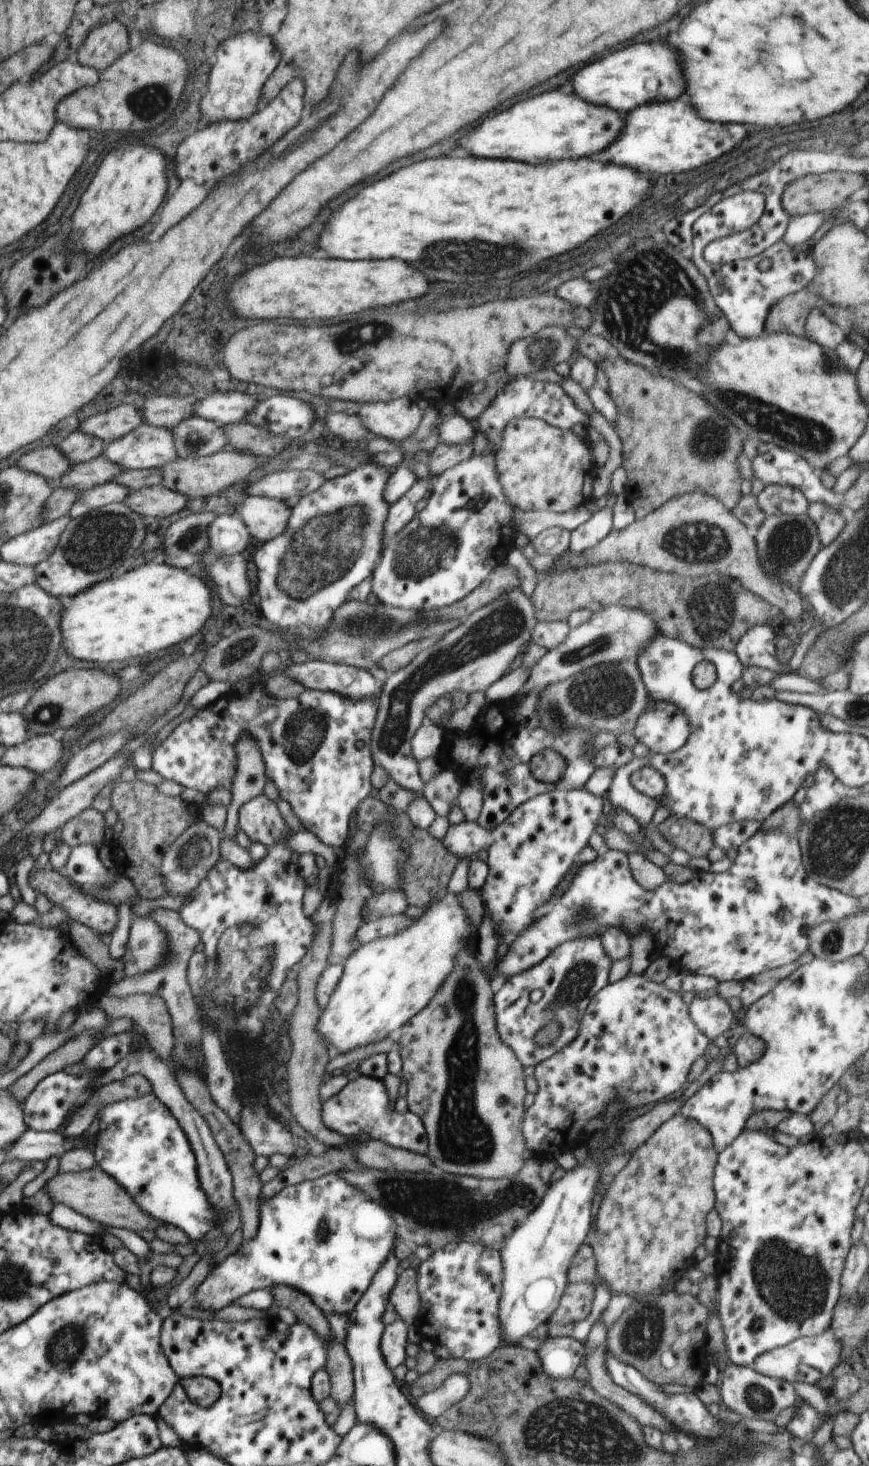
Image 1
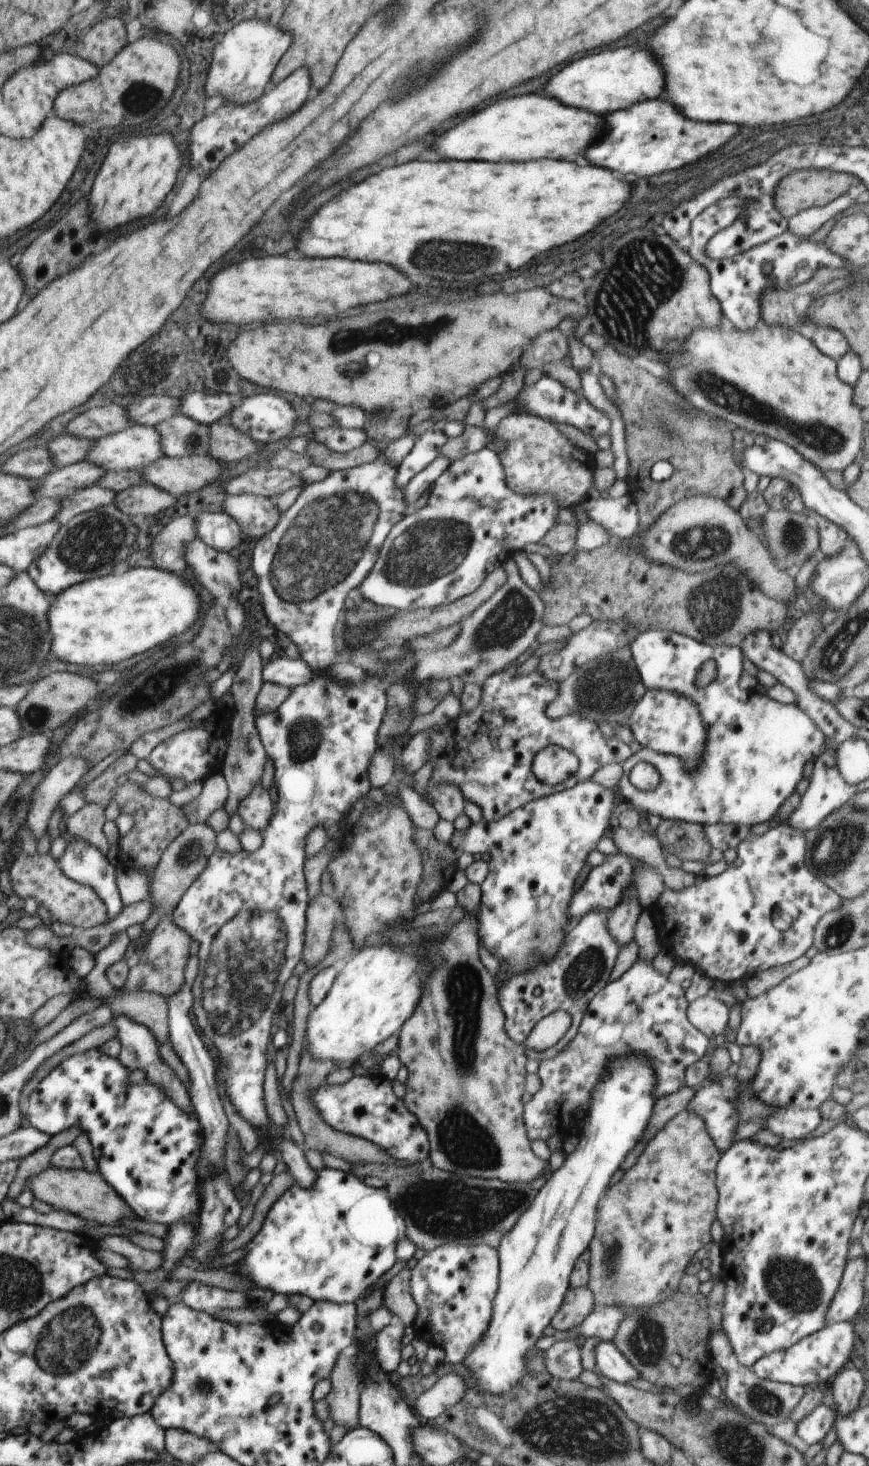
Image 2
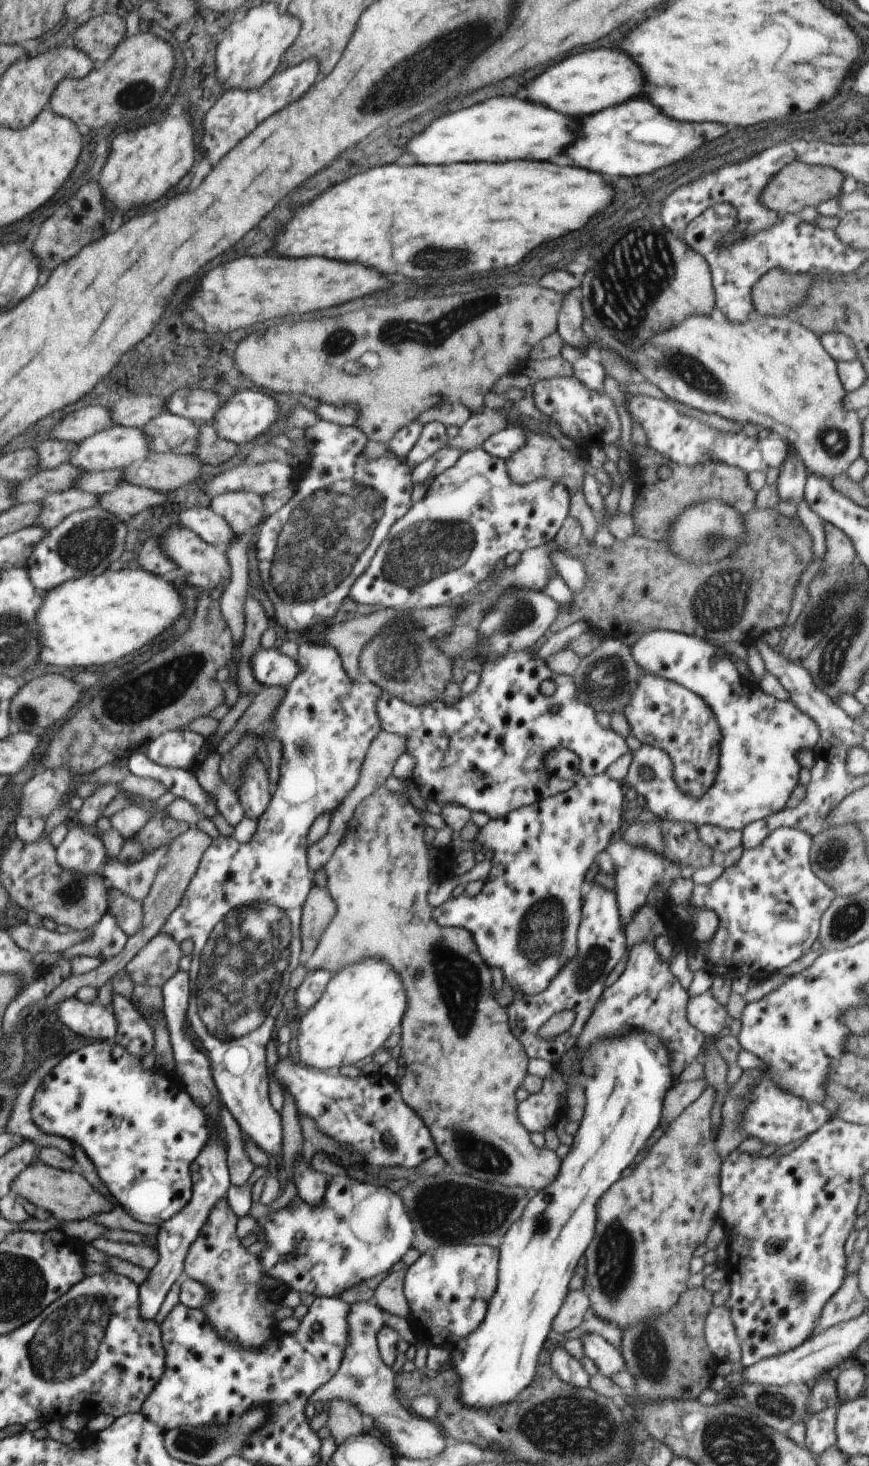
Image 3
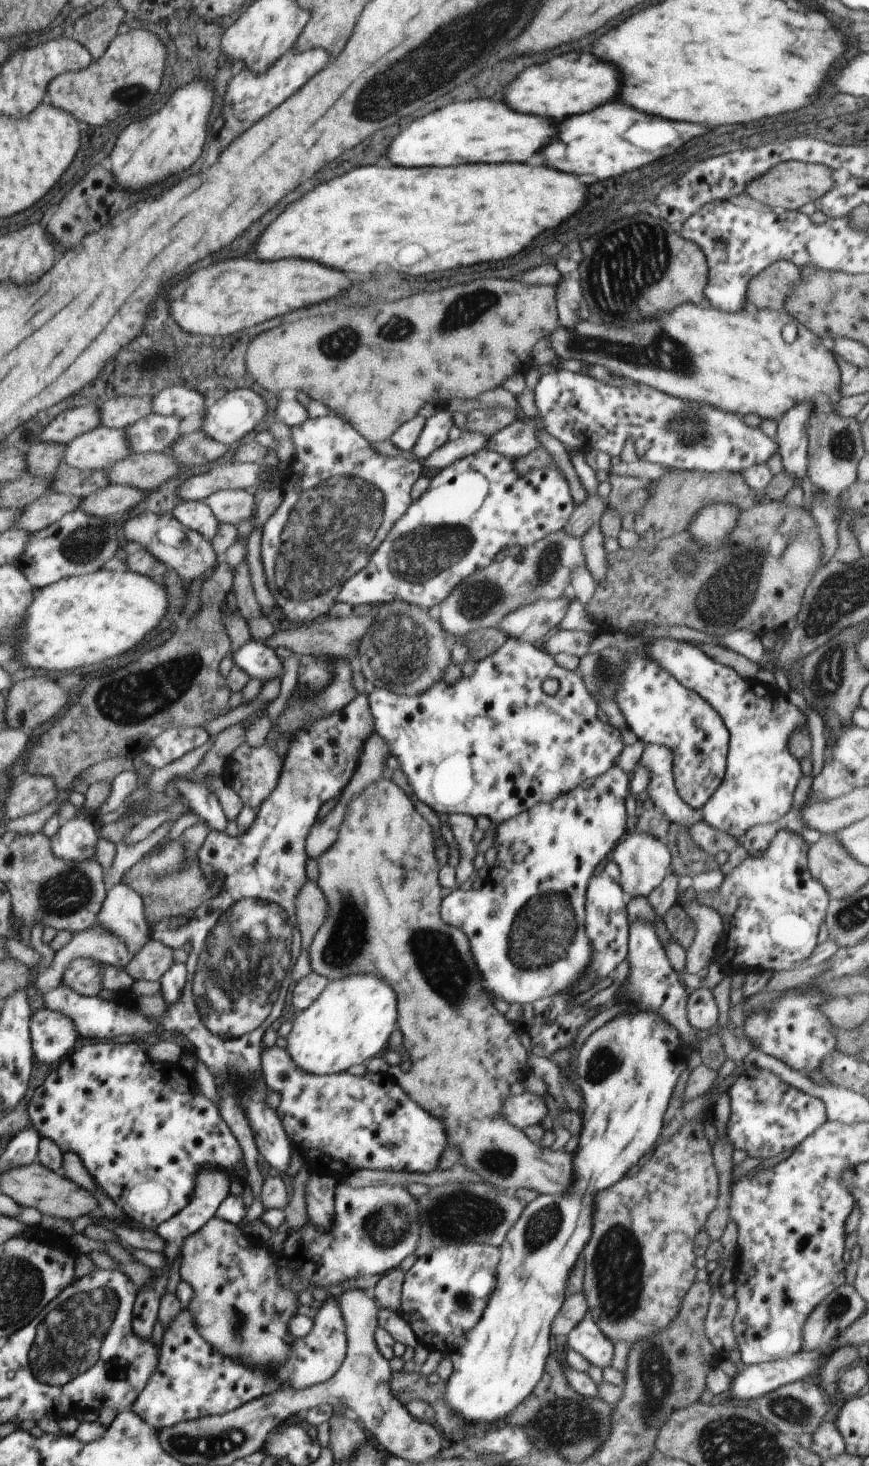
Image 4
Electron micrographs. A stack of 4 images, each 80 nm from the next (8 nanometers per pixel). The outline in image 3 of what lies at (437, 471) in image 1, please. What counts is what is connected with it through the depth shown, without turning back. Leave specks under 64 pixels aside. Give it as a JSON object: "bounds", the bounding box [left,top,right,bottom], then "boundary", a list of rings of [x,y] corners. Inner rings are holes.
{"bounds":[448,410,507,452],"boundary":[[[484,410],[480,414],[472,415],[457,436],[450,440],[448,446],[456,446],[464,452],[481,448],[490,436],[506,428],[507,420],[506,415],[498,415],[493,410]]]}

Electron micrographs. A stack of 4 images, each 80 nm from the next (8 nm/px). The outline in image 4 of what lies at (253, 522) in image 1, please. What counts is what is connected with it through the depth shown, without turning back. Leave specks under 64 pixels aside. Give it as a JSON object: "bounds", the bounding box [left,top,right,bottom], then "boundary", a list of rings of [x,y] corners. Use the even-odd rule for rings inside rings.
{"bounds":[204,489,258,528],"boundary":[[[224,489],[211,494],[204,502],[221,523],[230,523],[236,528],[242,521],[249,521],[255,516],[258,504],[253,491],[244,489]]]}

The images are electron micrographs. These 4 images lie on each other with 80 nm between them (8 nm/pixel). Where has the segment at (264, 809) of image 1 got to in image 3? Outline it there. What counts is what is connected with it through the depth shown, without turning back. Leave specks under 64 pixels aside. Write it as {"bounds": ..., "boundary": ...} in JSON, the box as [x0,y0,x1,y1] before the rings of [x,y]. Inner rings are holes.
{"bounds":[237,756,271,820],"boundary":[[[258,756],[248,762],[243,773],[243,785],[237,792],[238,800],[246,818],[259,820],[265,813],[271,798],[268,781],[268,764],[264,764]]]}

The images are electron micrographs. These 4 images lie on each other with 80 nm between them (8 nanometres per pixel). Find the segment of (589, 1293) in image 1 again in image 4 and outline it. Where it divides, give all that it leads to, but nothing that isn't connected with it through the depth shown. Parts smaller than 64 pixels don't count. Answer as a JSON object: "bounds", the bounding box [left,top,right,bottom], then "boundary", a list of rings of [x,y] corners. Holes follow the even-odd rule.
{"bounds":[551,1292,589,1336],"boundary":[[[583,1292],[567,1296],[551,1327],[554,1336],[567,1336],[585,1317],[589,1307]]]}

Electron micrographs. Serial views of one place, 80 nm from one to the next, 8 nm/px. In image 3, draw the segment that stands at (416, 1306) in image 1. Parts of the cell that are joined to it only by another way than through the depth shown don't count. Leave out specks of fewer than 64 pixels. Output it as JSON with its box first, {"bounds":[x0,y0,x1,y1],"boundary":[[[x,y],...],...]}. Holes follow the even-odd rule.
{"bounds":[372,1271,408,1319],"boundary":[[[406,1271],[390,1272],[378,1288],[374,1290],[372,1301],[384,1312],[406,1319],[408,1316],[408,1302],[404,1296],[404,1280]]]}

